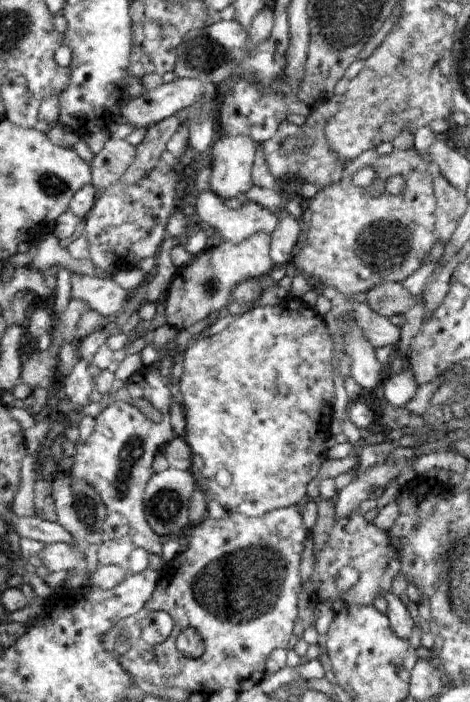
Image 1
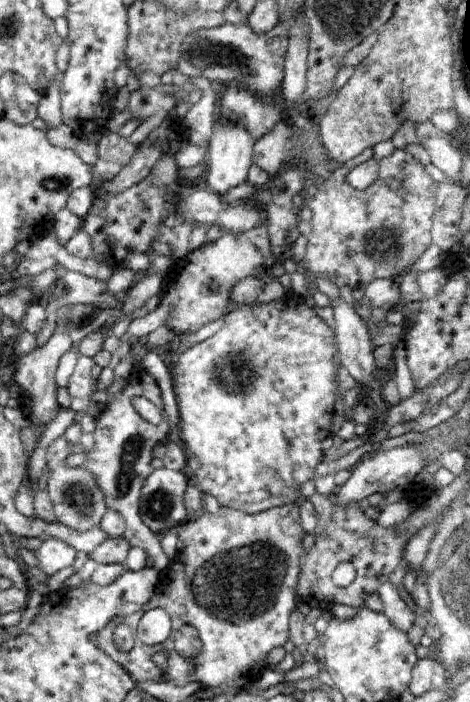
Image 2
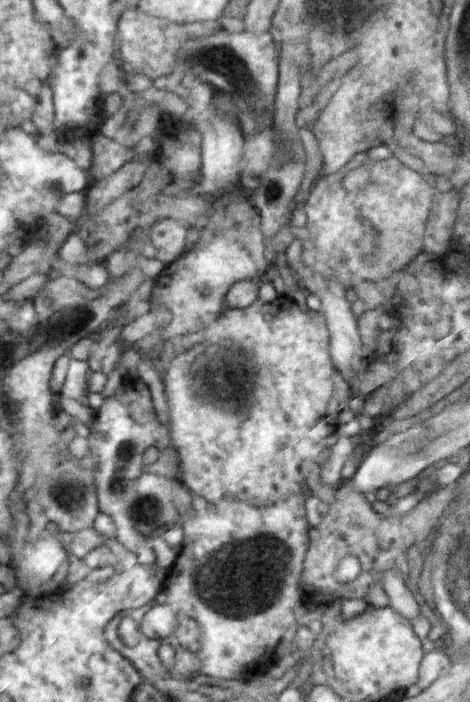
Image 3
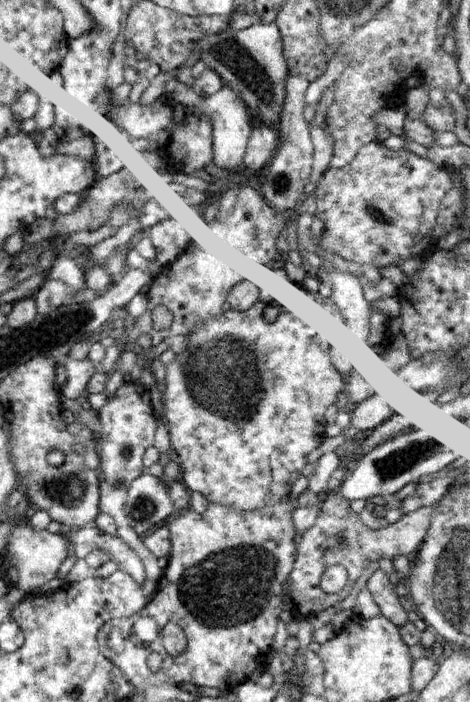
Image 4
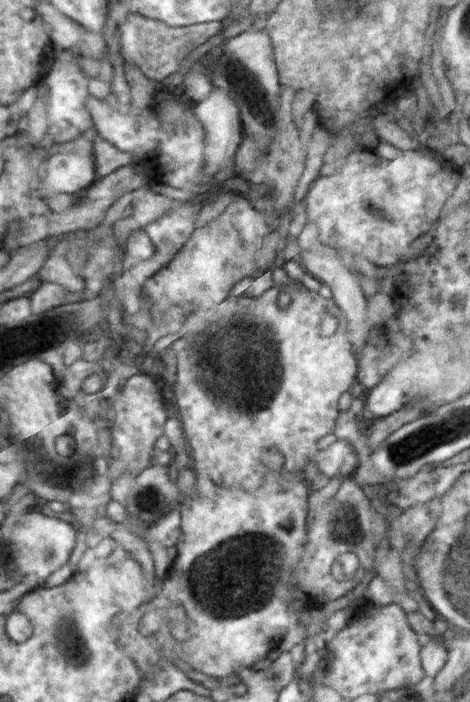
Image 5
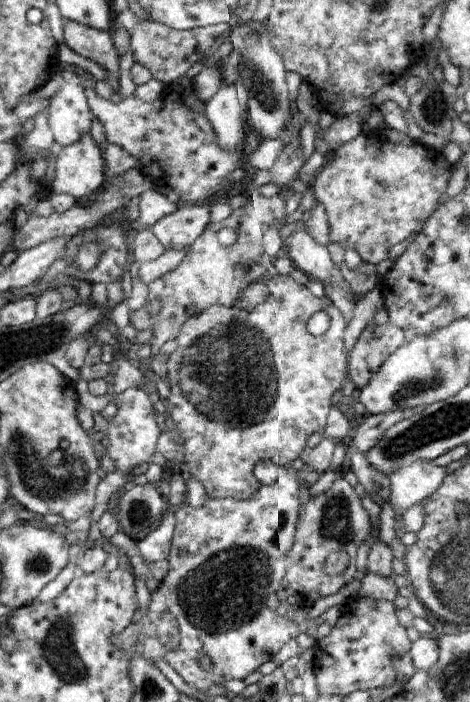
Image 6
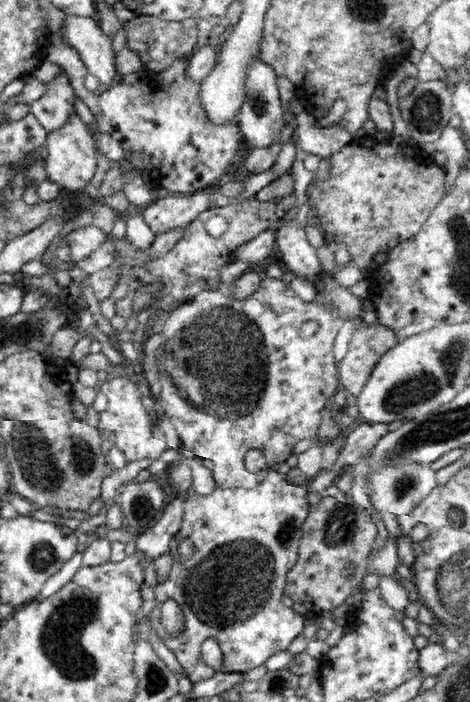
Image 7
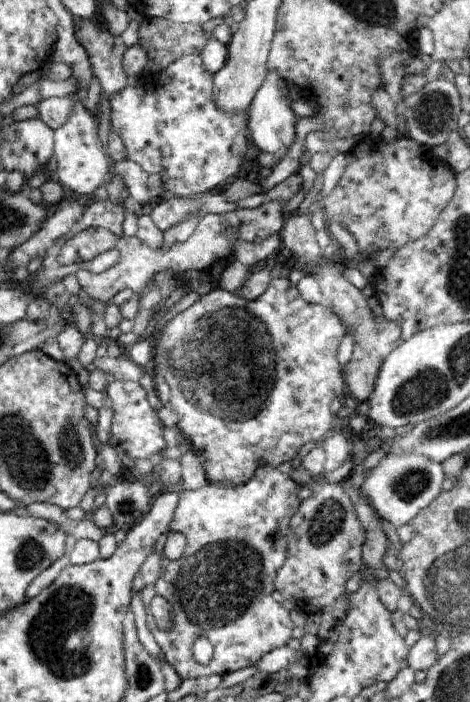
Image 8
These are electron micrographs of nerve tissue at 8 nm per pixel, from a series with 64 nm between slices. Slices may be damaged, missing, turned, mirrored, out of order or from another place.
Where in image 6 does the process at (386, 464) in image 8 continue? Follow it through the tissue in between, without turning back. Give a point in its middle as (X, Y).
(417, 482)

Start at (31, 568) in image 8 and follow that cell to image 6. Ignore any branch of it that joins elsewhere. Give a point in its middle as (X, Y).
(24, 559)

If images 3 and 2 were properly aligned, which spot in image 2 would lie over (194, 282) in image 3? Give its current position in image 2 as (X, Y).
(201, 277)

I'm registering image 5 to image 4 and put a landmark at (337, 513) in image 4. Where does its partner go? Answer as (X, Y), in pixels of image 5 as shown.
(350, 499)

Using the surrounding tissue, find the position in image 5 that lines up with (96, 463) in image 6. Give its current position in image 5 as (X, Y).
(102, 449)

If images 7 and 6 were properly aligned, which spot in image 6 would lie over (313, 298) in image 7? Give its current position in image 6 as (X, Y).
(321, 292)

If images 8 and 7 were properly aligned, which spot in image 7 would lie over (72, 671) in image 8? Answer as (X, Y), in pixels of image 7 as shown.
(81, 673)

